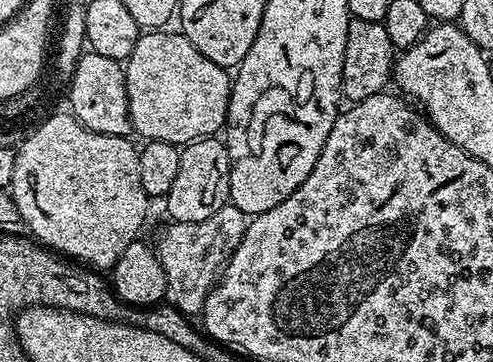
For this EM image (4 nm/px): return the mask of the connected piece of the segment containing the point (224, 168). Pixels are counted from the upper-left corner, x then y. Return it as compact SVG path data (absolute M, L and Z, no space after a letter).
M218 137L198 138L195 142L189 142L180 149L181 165L177 168L177 176L173 179L173 188L169 188L165 205L171 213L171 222L200 222L209 220L213 212L217 212L221 207L228 205L231 196L231 157L227 151L226 141Z

